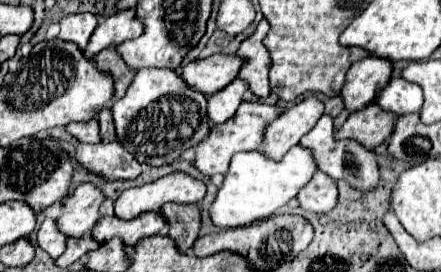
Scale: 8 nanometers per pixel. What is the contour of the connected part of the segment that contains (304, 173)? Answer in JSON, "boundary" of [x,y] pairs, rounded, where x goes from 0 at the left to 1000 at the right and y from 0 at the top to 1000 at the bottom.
{"boundary":[[[671,529],[639,588],[608,588],[594,551],[571,559],[544,559],[526,581],[522,618],[512,632],[512,662],[503,691],[494,699],[494,721],[476,765],[481,816],[503,838],[535,838],[535,831],[562,831],[580,809],[612,801],[630,765],[649,757],[662,728],[676,721],[676,706],[707,662],[717,632],[717,588],[707,588],[707,559],[698,559],[689,537]]]}

